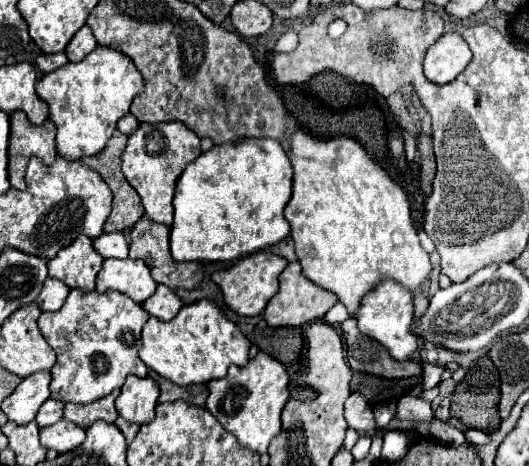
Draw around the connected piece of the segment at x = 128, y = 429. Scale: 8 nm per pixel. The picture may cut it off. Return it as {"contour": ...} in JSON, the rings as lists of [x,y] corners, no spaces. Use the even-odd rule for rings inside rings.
{"contour":[[[118,416],[118,420],[116,420],[114,424],[122,430],[122,434],[126,436],[126,442],[128,442],[128,444],[136,438],[136,434],[138,434],[138,430],[140,430],[140,424],[136,424],[136,422],[128,422],[128,420],[124,420],[122,416]]]}

